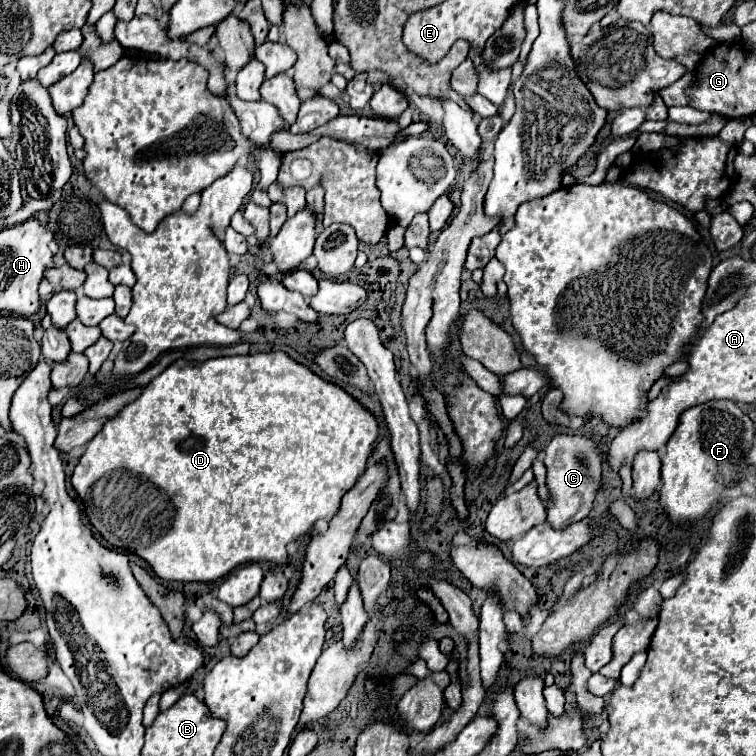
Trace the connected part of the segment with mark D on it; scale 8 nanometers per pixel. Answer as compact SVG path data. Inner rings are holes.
M284 352L224 356L206 362L180 360L150 380L134 402L126 404L114 418L106 420L102 430L86 444L86 450L72 474L72 488L76 490L80 502L84 502L86 518L98 530L98 534L114 548L132 552L146 560L158 578L170 582L214 582L240 564L262 560L276 564L286 562L288 542L304 536L316 520L334 516L338 512L340 498L364 472L376 436L378 422L370 412L366 412L342 388L318 378Z

